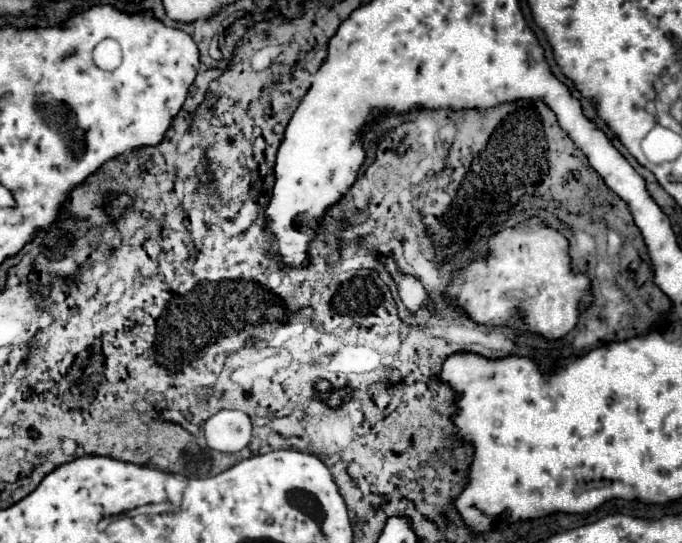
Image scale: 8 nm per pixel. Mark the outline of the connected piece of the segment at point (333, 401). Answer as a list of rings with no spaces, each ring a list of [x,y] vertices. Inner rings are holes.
[[[317,380],[313,384],[313,388],[317,390],[321,402],[329,408],[339,408],[345,404],[345,400],[351,396],[351,388],[333,388],[329,380]]]

